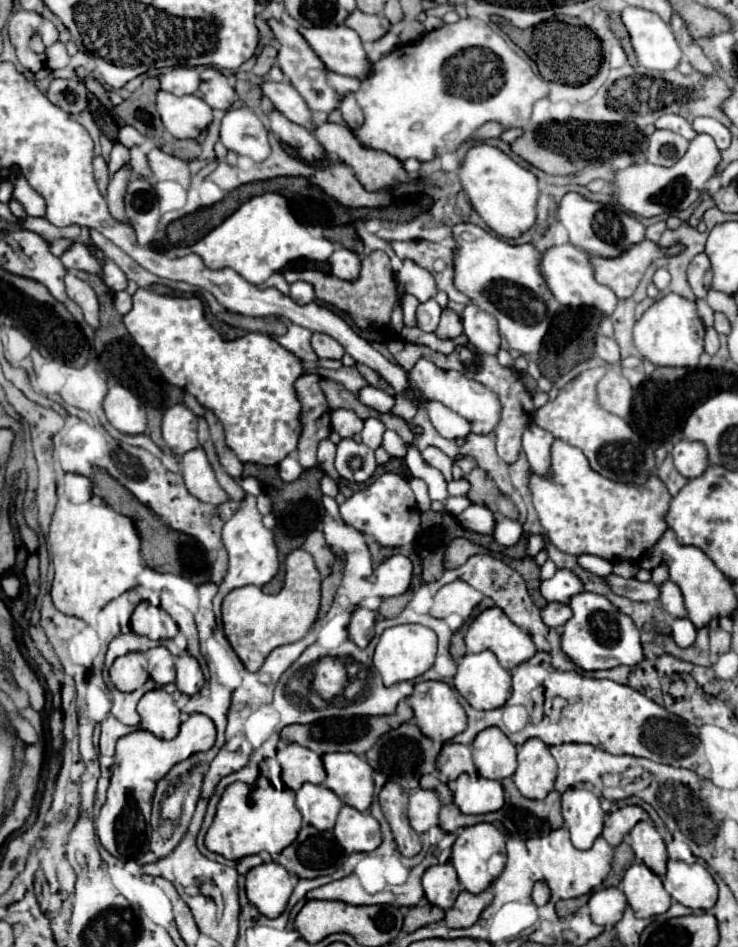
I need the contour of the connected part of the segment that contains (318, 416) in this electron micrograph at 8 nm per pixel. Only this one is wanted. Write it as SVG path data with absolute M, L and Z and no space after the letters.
M302 374L296 380L296 392L302 402L302 436L298 442L298 462L302 468L316 466L316 448L332 432L332 410L320 386L322 376Z

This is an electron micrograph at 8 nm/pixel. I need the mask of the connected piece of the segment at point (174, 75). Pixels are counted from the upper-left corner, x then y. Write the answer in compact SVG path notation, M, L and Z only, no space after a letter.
M172 68L160 76L160 90L166 90L176 96L194 94L198 90L198 84L200 78L194 68Z

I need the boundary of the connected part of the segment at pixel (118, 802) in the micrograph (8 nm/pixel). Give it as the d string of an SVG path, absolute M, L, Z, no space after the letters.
M190 714L190 718L186 722L182 722L180 732L178 732L178 736L174 740L160 740L160 738L156 738L154 734L150 734L146 730L136 730L136 732L126 734L124 738L120 738L120 742L116 744L116 756L114 756L114 764L112 764L108 800L102 806L98 818L94 820L100 844L112 856L116 856L120 860L136 860L136 858L140 858L148 850L148 842L150 842L150 808L152 808L152 798L154 798L154 790L156 790L158 780L164 778L170 772L170 768L174 764L178 764L180 760L186 760L196 752L210 750L214 746L214 742L216 742L216 726L204 714Z

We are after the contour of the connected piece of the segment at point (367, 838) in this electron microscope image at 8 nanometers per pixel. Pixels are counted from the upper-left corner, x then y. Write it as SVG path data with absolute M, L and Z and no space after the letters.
M344 806L338 814L334 836L346 852L372 852L380 846L380 824L368 814L352 806Z

